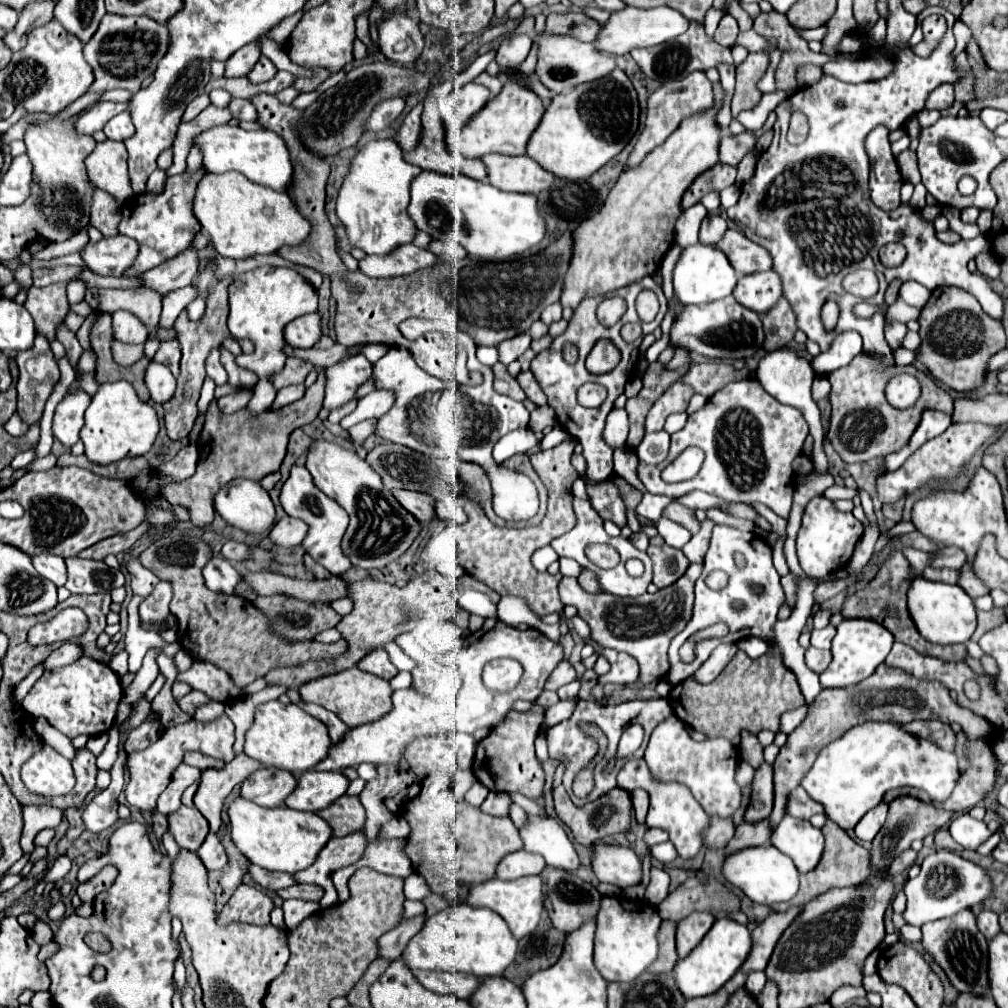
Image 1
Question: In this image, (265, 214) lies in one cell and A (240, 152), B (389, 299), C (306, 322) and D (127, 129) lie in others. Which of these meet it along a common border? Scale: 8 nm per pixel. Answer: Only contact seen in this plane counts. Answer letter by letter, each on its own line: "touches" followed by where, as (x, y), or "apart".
A: touches (249, 179)
B: touches (305, 218)
C: apart
D: apart

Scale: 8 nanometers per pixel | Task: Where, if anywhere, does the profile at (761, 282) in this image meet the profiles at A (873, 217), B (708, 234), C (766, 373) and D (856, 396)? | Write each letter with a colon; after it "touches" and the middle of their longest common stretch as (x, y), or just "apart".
A: touches (781, 280)
B: apart
C: apart
D: apart

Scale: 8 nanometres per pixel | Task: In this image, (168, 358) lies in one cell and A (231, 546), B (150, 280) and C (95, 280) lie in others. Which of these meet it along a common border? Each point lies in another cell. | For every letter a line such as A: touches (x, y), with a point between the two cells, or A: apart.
A: apart
B: apart
C: apart

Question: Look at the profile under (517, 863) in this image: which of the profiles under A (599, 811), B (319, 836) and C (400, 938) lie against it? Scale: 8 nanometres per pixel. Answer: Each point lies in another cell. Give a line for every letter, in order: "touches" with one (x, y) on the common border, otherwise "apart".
A: apart
B: apart
C: apart

